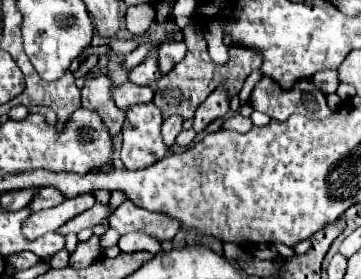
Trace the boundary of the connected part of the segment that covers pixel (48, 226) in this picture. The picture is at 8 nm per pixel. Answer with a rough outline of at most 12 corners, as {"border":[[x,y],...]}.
{"border":[[92,193],[36,211],[24,221],[26,239],[58,231],[96,203]]}

